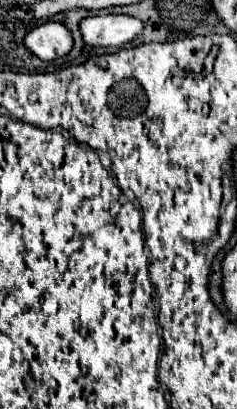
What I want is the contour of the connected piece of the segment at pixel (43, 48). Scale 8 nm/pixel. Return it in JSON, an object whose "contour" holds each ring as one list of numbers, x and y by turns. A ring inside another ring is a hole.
{"contour":[[48,21,32,29,26,35,24,45,42,61,52,61,56,57,64,57,66,53,70,53,70,49,74,47,74,39,66,25]]}

